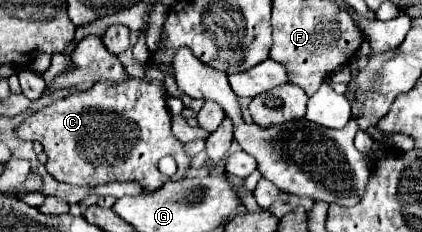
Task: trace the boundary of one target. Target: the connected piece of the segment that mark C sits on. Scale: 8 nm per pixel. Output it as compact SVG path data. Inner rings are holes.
M127 77L121 85L105 85L97 83L91 89L83 93L71 93L69 97L63 97L55 101L53 105L45 107L39 113L33 113L29 119L25 119L17 135L23 141L39 141L49 155L49 161L45 165L47 173L57 179L59 183L69 183L69 185L105 185L111 181L135 181L143 187L143 193L153 193L163 187L167 181L177 181L183 179L189 165L191 157L185 153L183 143L173 137L171 133L171 115L165 105L165 87L155 85L137 77ZM163 155L173 155L179 167L179 177L165 177L159 173L157 163Z

